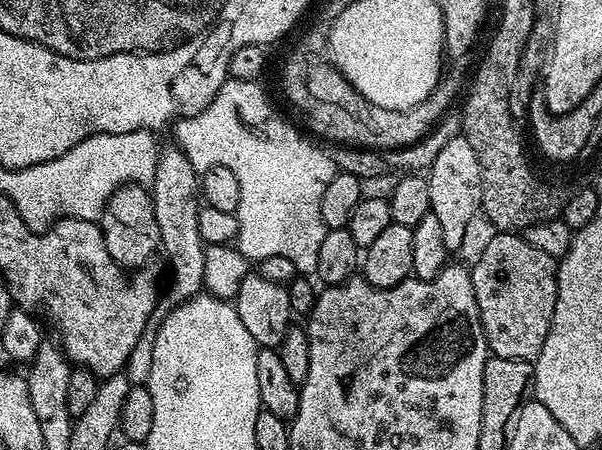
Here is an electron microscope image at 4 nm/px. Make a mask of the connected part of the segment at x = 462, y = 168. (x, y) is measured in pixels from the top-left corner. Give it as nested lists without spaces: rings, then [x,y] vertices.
[[[462,135],[450,137],[445,147],[437,151],[437,159],[433,159],[426,178],[431,213],[437,215],[441,223],[441,236],[445,239],[445,247],[448,251],[455,251],[462,247],[463,240],[471,229],[471,220],[480,216],[483,204],[481,163],[477,163],[477,151],[469,147],[469,139]]]

